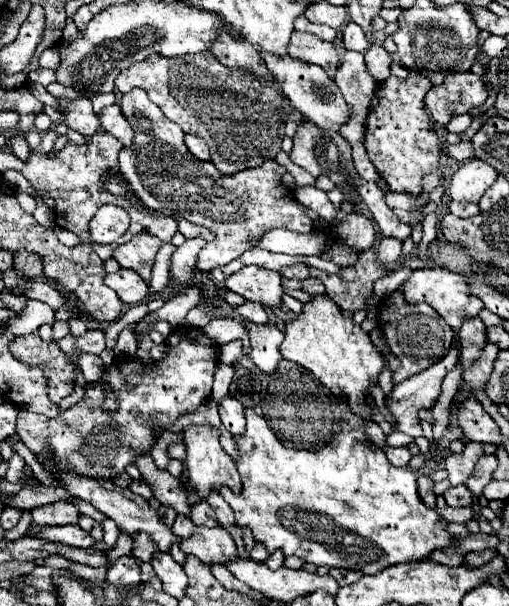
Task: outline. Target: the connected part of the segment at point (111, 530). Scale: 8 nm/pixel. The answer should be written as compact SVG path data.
M107 521L107 523L103 523L103 531L105 531L103 541L105 541L107 545L115 545L115 543L117 543L117 537L119 537L117 525L113 525L113 521Z

